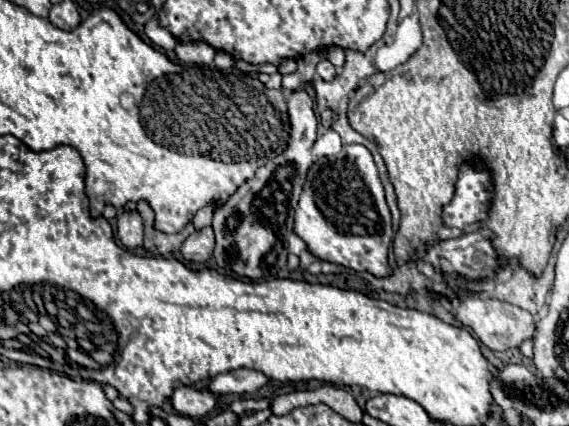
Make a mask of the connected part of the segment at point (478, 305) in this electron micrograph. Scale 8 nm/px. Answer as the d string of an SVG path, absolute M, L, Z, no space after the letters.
M457 299L451 301L453 311L455 311L455 319L463 325L469 327L475 337L489 347L491 351L507 351L507 349L515 349L521 345L521 341L533 337L533 329L535 329L535 319L531 313L523 311L521 307L515 307L511 303L503 303L499 299Z

